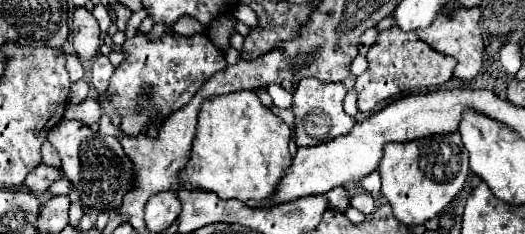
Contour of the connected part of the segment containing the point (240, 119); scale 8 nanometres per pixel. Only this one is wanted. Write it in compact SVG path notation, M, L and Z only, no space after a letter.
M254 91L210 97L210 101L202 103L202 111L198 113L196 137L192 141L190 161L180 171L180 185L194 185L194 189L210 189L210 193L218 193L218 197L222 199L238 199L242 203L250 199L270 199L282 179L282 173L292 163L292 157L288 153L288 141L290 127L268 107L264 107Z

